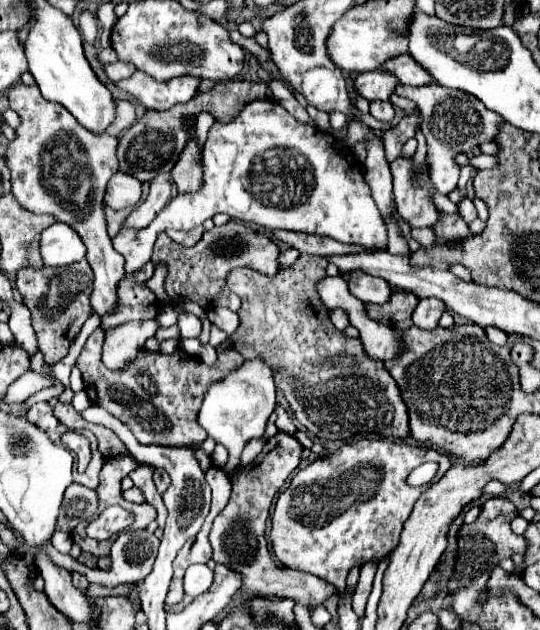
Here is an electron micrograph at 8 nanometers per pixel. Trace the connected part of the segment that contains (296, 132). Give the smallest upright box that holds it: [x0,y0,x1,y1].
[113,99,387,273]

